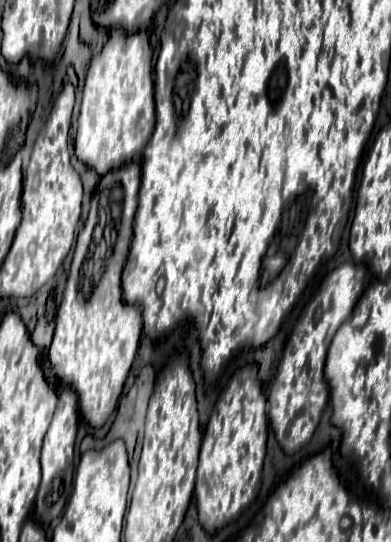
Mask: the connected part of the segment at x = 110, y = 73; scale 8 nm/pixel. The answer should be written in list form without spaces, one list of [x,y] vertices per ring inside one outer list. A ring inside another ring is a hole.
[[[112,29],[102,51],[92,57],[84,81],[82,105],[78,113],[76,157],[98,175],[116,169],[140,155],[154,131],[154,81],[152,51],[148,33],[126,33]]]

